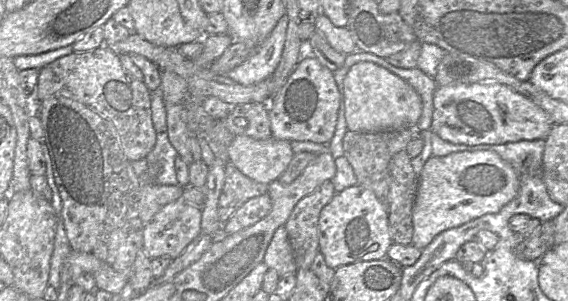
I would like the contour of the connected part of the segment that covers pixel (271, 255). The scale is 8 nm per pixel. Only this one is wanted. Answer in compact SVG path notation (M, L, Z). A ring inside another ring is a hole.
M280 226L267 247L263 262L280 277L297 272L292 248L289 243L285 226Z

